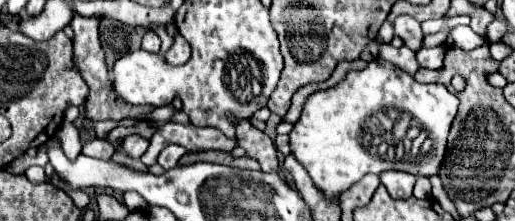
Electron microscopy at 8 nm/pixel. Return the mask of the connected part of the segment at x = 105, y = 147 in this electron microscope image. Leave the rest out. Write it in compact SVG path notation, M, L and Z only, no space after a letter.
M93 139L93 141L87 141L83 145L83 155L87 157L99 157L99 159L111 159L115 147L109 143L109 141L101 141L101 139Z

